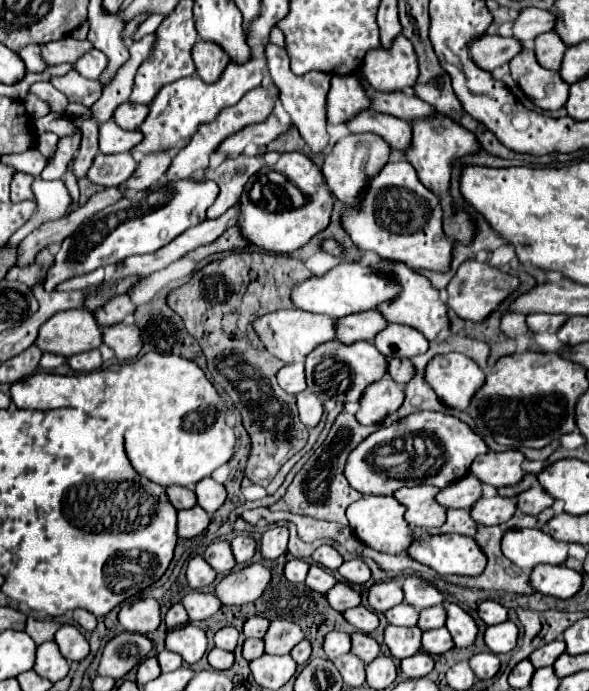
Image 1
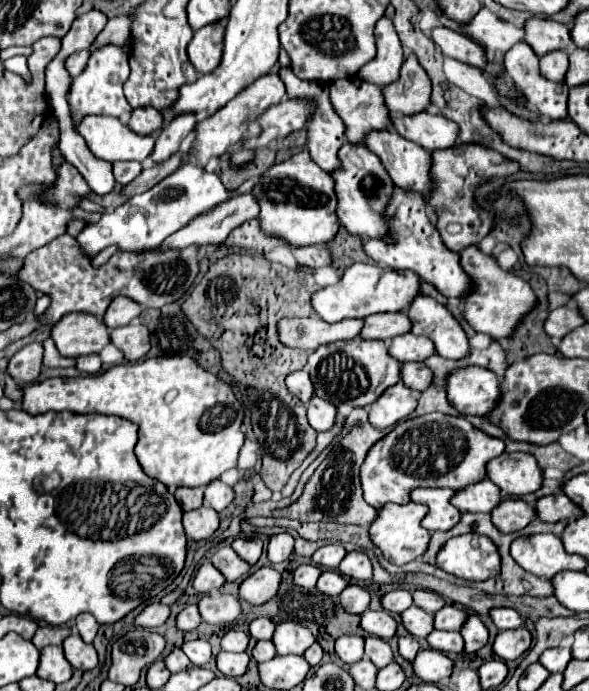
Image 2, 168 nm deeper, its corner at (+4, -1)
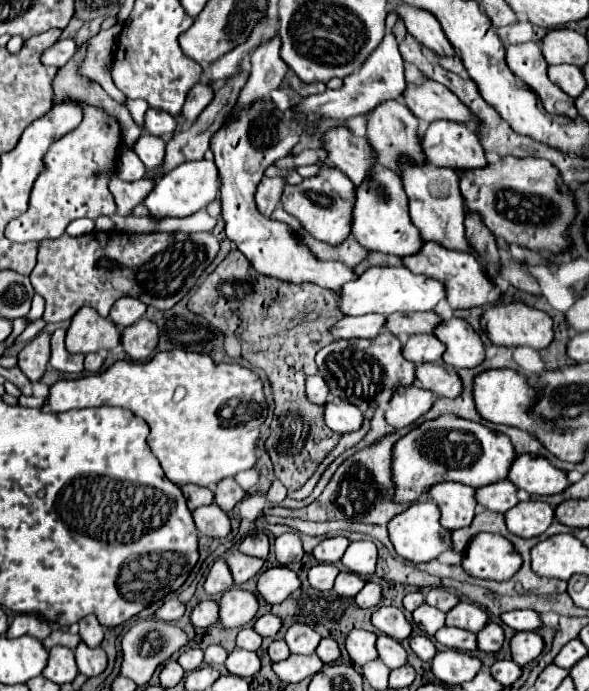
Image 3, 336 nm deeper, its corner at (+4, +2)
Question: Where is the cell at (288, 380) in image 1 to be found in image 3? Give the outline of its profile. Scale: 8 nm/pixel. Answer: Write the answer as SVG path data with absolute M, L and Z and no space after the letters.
M312 375L308 377L308 383L306 383L306 391L308 391L308 399L316 405L326 405L328 401L328 385L324 381L322 375Z

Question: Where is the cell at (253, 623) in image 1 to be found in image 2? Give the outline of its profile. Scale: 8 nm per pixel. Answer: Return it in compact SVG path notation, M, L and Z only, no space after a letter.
M256 618L250 624L250 636L256 640L270 640L274 634L274 622L270 618Z

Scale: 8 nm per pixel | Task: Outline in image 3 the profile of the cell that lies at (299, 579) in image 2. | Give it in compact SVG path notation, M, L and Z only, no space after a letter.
M320 563L320 565L314 565L310 571L308 571L308 581L314 589L318 591L330 591L334 587L334 579L338 575L338 567L336 565L328 565L328 563Z

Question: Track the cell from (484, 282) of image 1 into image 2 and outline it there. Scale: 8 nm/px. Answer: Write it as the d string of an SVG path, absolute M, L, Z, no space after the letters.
M476 246L464 248L460 252L460 264L472 280L472 290L462 298L464 300L464 310L462 310L464 320L476 332L484 332L496 340L508 338L514 326L518 324L518 320L536 304L536 296L532 288L522 278L514 276L512 272L502 270L492 256L482 254Z

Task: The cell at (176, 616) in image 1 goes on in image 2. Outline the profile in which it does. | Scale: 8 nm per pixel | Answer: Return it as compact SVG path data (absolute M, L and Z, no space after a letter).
M186 606L178 616L176 616L176 628L186 632L186 630L194 630L198 624L202 622L196 606Z

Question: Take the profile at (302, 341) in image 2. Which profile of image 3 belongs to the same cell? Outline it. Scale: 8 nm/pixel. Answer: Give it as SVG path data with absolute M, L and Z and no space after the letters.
M362 315L362 317L346 317L336 323L332 333L336 339L374 339L384 331L386 317L384 315Z

